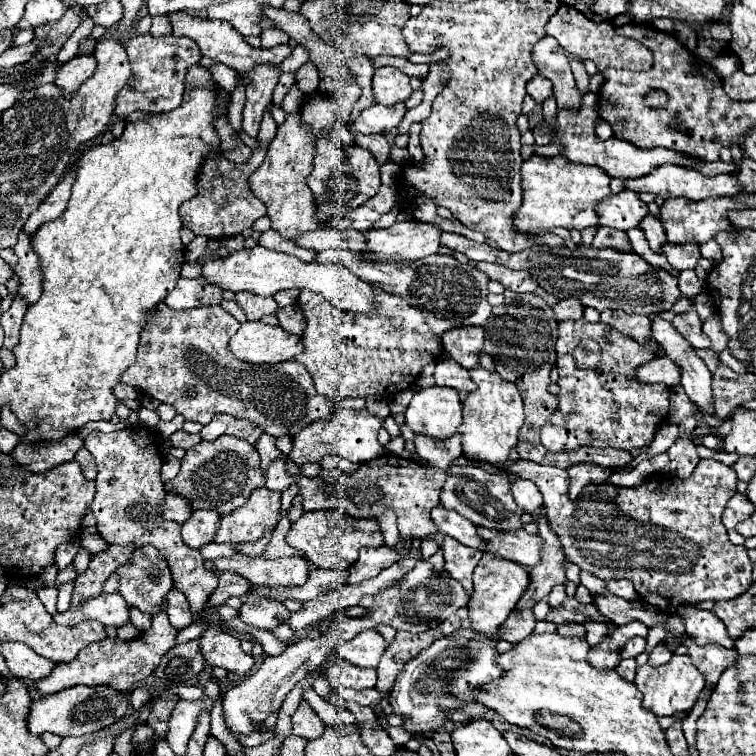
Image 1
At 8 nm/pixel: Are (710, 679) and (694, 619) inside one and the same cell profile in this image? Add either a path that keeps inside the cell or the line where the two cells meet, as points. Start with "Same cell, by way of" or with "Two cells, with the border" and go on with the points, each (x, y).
Two cells, with the border (686, 636), (694, 638), (697, 645), (715, 644), (727, 649), (734, 648)

